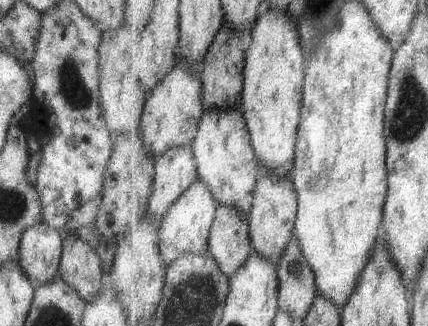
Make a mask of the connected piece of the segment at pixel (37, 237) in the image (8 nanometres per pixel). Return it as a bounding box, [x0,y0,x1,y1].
[18,222,61,289]

